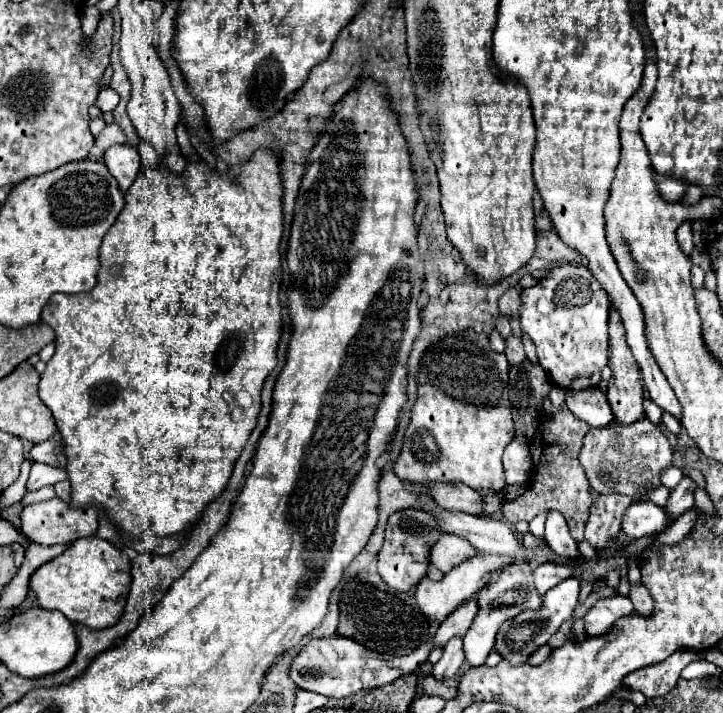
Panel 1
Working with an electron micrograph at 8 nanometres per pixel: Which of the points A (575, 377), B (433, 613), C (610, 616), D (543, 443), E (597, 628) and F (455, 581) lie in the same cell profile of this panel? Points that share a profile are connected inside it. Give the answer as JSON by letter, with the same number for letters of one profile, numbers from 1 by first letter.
{"A":1,"B":2,"C":3,"D":4,"E":3,"F":2}

